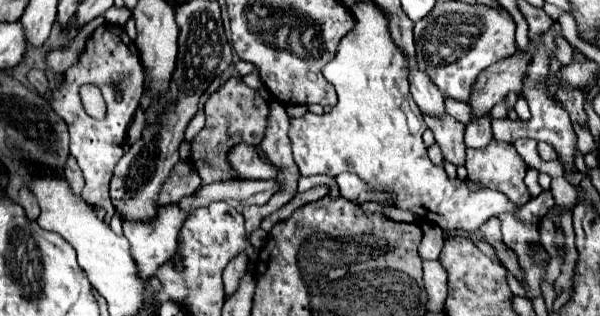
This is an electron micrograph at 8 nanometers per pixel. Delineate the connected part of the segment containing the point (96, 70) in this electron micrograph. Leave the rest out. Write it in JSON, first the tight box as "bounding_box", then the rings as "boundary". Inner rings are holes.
{"bounding_box":[53,24,143,224],"boundary":[[[103,24],[101,28],[95,30],[95,34],[87,42],[87,50],[77,66],[67,70],[65,80],[59,90],[53,92],[53,108],[55,112],[65,120],[69,126],[69,136],[71,136],[71,156],[77,160],[83,178],[85,178],[85,188],[81,198],[89,204],[99,204],[101,208],[107,210],[105,224],[111,222],[115,210],[109,200],[109,180],[113,174],[115,164],[121,160],[125,154],[123,144],[125,144],[125,132],[129,128],[129,122],[139,108],[139,100],[143,94],[143,66],[139,62],[139,52],[133,44],[133,40],[127,36],[125,28],[113,26],[113,24]],[[83,84],[93,84],[101,90],[105,104],[107,104],[107,116],[103,120],[93,120],[79,98],[79,88]]]}

